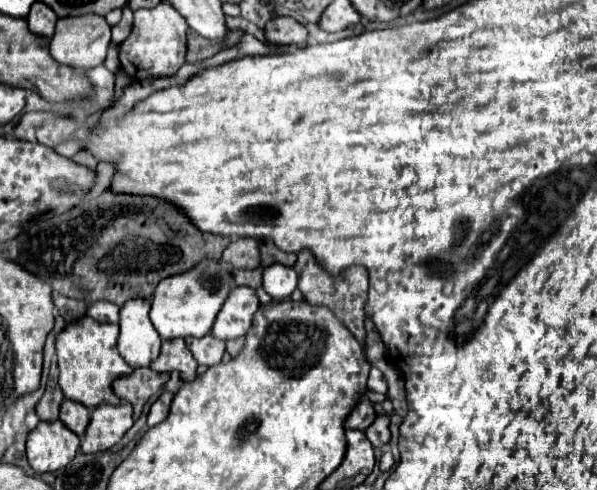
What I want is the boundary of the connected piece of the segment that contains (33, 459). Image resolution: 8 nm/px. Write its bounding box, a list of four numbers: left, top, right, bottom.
[26,420,80,474]

